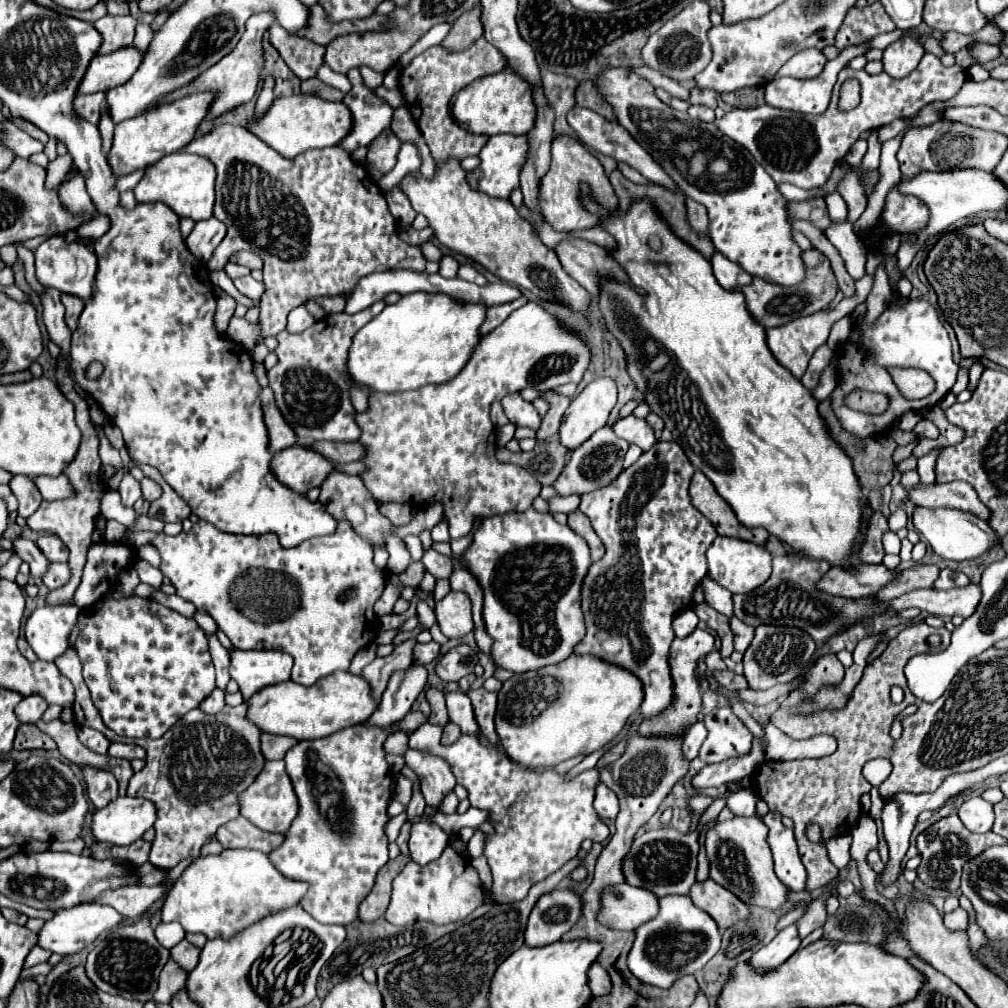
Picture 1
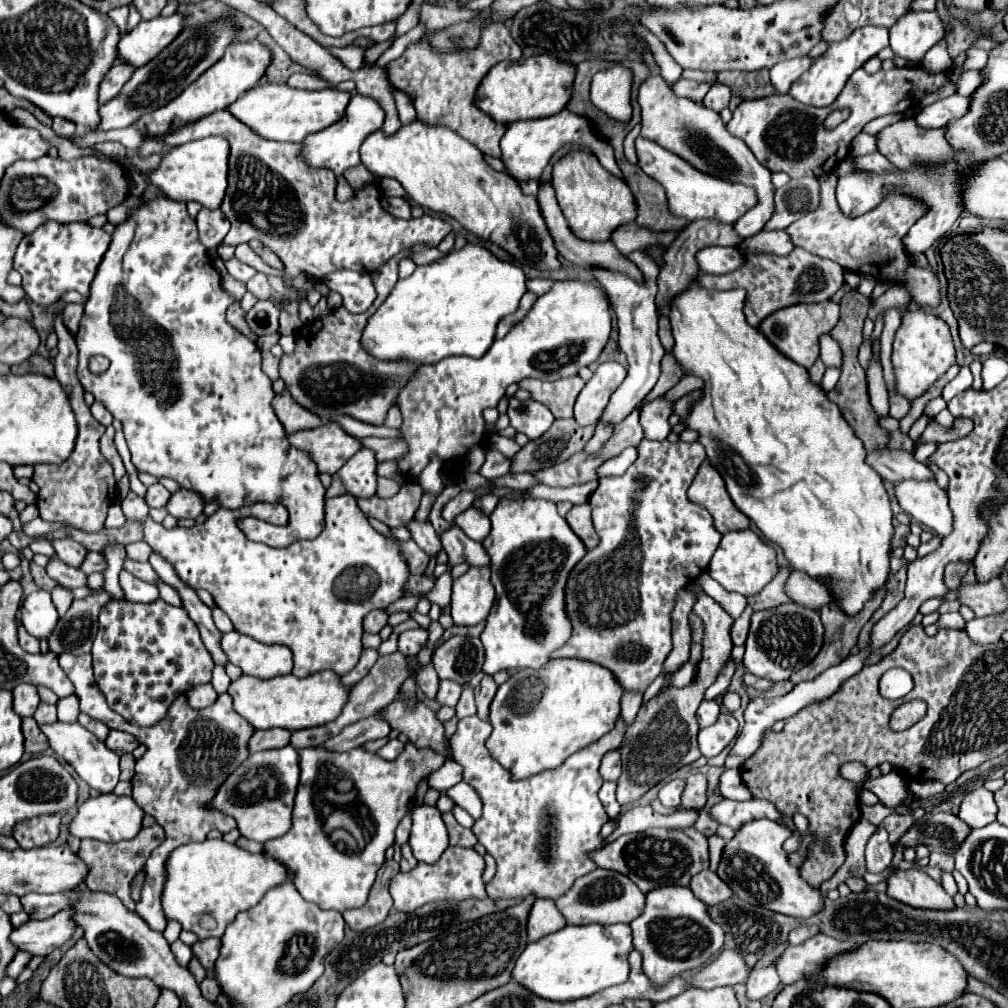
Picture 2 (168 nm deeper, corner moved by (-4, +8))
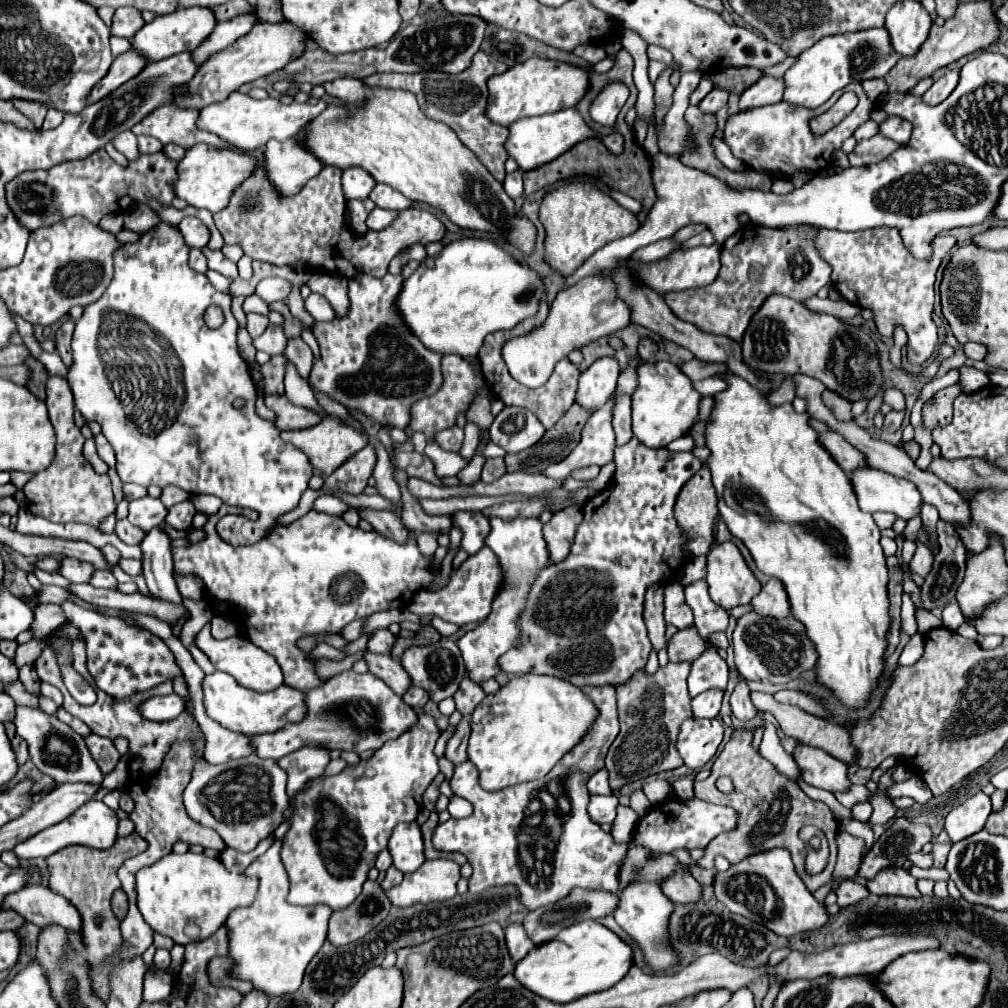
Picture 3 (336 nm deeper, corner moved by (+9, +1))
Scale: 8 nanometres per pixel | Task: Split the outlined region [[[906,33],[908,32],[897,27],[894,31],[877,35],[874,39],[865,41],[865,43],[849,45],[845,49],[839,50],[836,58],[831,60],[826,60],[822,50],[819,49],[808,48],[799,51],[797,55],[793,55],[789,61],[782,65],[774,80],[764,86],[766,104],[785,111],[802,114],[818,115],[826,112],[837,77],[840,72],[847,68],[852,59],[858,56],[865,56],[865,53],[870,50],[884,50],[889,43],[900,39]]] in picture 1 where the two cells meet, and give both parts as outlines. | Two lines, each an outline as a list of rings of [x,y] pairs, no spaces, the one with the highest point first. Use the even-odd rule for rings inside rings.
[[[897,27],[894,31],[877,35],[874,39],[865,41],[865,43],[849,45],[845,47],[845,49],[839,50],[839,54],[835,59],[827,60],[824,70],[822,70],[817,77],[804,80],[794,77],[781,77],[780,79],[770,81],[770,83],[764,86],[766,104],[785,111],[793,111],[802,114],[818,115],[826,112],[831,101],[832,88],[837,81],[837,77],[840,72],[847,68],[852,59],[858,56],[865,56],[865,53],[868,53],[870,50],[884,50],[889,43],[900,39],[900,37],[903,37],[906,33],[908,32],[903,31],[903,29],[898,29]]]
[[[815,48],[803,49],[782,65],[774,80],[781,77],[794,77],[802,80],[811,79],[817,77],[824,70],[826,63],[827,60],[822,54],[822,50]]]

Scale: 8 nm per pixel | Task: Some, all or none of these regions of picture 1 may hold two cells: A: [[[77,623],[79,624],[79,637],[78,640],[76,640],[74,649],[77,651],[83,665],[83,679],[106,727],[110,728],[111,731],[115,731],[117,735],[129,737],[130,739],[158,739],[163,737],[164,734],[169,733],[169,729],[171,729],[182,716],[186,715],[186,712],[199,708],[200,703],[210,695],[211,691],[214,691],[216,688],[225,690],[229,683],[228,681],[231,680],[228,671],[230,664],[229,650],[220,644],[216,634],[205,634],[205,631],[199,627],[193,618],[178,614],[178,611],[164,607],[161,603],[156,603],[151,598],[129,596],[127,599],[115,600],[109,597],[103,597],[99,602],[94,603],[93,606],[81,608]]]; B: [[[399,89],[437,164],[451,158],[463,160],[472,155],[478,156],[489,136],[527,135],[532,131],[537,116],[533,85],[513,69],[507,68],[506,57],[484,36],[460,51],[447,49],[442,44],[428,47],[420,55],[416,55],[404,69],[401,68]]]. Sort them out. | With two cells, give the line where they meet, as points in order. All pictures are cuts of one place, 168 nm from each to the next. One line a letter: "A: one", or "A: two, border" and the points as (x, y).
A: two, border (206, 634), (205, 639), (214, 667), (214, 683), (217, 687)
B: two, border (506, 68), (476, 78), (450, 100), (451, 114), (464, 128), (488, 136)

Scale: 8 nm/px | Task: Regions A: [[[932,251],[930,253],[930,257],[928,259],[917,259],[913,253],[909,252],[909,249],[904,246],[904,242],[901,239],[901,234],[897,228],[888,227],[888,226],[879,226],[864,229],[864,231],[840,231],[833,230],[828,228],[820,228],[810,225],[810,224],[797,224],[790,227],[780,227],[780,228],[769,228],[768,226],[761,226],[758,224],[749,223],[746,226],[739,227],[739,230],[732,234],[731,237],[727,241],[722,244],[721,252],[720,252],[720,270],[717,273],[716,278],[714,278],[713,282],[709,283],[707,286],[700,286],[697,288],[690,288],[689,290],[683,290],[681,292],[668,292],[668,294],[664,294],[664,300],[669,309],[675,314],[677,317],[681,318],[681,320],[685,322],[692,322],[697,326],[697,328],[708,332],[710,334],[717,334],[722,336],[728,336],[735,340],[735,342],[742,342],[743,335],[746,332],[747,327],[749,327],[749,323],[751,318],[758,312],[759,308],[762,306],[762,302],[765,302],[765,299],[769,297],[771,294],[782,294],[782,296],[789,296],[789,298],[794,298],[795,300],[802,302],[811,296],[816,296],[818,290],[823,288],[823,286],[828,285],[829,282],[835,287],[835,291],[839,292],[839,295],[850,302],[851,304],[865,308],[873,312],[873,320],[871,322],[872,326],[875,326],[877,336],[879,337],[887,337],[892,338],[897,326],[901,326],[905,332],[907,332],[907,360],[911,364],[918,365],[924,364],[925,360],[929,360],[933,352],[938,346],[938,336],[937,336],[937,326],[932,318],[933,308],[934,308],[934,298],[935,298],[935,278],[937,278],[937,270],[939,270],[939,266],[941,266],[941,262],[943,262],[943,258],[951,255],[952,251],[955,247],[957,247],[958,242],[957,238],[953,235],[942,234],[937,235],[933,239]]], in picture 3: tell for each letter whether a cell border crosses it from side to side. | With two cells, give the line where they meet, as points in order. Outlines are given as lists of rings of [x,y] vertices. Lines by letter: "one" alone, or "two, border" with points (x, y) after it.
A: two, border (818, 229), (813, 241), (820, 255), (831, 266), (830, 281)

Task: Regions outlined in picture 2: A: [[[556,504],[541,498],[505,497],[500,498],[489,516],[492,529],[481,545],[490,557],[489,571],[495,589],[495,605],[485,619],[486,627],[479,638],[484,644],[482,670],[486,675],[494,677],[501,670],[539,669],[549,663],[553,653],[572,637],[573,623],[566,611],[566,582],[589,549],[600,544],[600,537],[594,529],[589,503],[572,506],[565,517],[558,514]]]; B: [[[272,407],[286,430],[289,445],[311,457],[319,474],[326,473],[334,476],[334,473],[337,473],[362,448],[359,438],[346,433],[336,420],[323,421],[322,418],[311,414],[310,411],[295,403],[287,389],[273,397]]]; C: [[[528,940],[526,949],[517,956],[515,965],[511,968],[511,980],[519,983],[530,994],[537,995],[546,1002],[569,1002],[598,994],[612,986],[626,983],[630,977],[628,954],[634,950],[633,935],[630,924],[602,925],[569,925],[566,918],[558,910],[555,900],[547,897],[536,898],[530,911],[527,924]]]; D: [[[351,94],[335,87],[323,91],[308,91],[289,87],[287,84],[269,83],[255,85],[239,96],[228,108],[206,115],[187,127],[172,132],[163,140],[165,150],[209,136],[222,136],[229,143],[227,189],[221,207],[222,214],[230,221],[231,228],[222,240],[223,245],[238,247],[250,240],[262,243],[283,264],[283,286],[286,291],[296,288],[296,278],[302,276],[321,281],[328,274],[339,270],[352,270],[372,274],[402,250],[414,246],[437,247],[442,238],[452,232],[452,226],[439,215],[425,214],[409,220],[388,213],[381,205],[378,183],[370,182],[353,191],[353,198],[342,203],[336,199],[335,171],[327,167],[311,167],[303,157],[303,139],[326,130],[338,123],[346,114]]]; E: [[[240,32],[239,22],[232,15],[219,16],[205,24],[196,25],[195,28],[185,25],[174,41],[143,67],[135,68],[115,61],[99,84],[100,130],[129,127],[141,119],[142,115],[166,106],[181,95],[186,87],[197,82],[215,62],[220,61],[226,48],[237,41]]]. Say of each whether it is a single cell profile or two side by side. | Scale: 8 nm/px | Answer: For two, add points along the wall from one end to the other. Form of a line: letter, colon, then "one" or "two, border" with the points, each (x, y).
A: two, border (565, 517), (571, 530), (588, 550)
B: two, border (323, 422), (314, 428), (296, 430), (293, 433), (287, 434)
C: two, border (567, 924), (554, 932), (529, 942)
D: two, border (228, 108), (235, 116), (265, 138), (278, 141), (301, 142)
E: two, border (135, 68), (120, 90), (112, 98), (99, 106)

